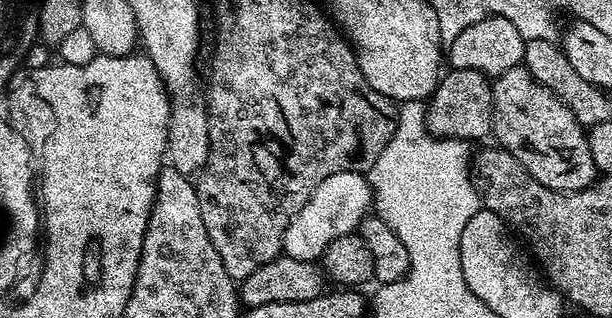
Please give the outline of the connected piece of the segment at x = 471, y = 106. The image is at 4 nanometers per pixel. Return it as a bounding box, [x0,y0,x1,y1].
[425,69,493,142]

